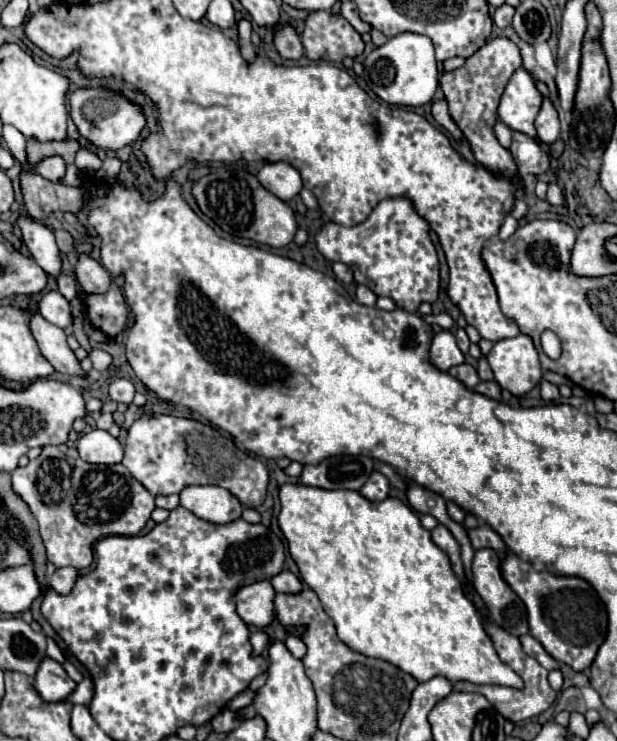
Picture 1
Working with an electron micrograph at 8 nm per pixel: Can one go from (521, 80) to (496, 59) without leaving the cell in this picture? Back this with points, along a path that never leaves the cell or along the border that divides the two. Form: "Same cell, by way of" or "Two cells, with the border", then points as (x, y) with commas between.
Two cells, with the border (499, 119), (497, 117), (497, 109), (502, 94), (504, 93), (504, 88), (508, 85), (508, 82), (510, 81), (512, 74), (518, 68), (522, 67)

